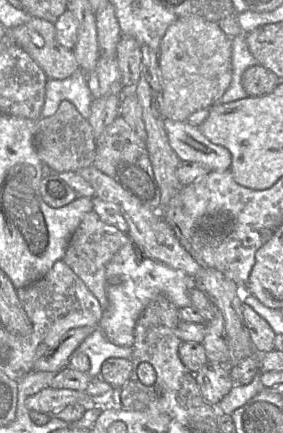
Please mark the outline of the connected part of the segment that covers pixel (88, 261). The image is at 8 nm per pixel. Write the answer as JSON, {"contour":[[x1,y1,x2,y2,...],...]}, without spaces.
{"contour":[[91,210,87,212,78,228,72,234,65,254,64,262,84,281,87,287,98,299,102,309,108,306,105,289,105,273,113,256,129,241,127,234,101,220,98,214]]}

